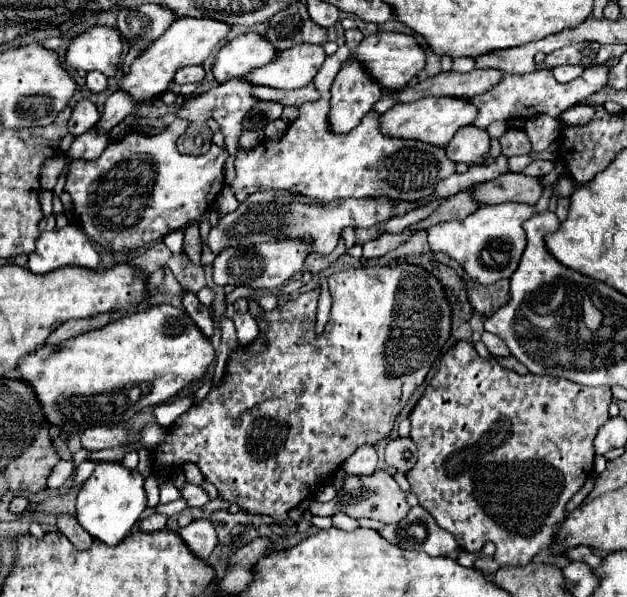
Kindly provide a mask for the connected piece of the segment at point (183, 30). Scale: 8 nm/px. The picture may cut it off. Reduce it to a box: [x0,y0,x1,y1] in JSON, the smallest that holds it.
[121,16,231,102]

